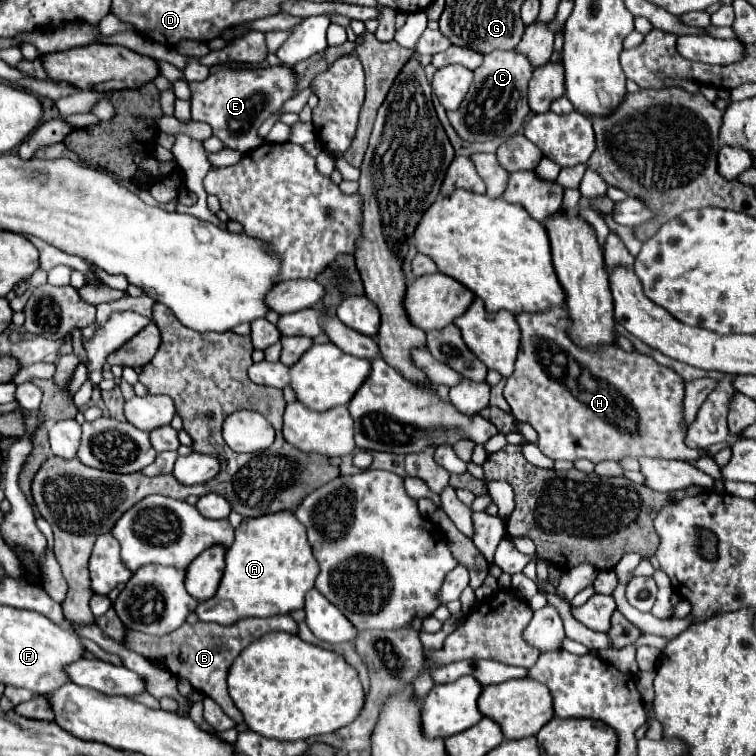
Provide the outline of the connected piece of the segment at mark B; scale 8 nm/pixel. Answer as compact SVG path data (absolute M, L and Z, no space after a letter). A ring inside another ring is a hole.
M276 615L274 619L244 619L242 623L236 623L234 627L222 627L218 623L198 621L194 625L182 623L178 627L178 631L172 631L170 635L164 635L164 637L154 637L154 635L138 633L134 629L126 629L124 643L126 643L126 649L168 669L176 679L186 679L194 689L198 689L206 697L214 699L230 719L234 719L236 723L242 723L242 715L234 707L234 701L228 695L226 675L228 675L228 669L234 663L234 659L250 643L258 641L268 631L284 631L290 635L298 635L298 623L290 615Z

